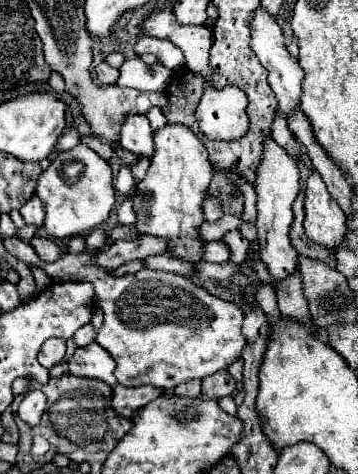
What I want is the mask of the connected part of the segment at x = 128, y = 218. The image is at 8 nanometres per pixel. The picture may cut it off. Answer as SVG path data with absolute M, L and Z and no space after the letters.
M131 201L121 203L121 207L117 211L117 217L119 217L121 225L133 225L135 223L135 213L133 213L133 207L131 207Z

